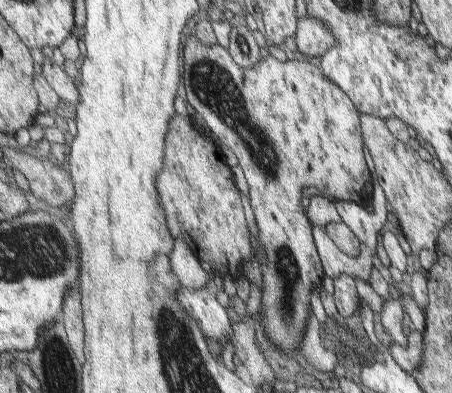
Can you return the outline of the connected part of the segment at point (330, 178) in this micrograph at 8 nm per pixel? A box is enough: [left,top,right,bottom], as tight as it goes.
[184,34,372,367]

